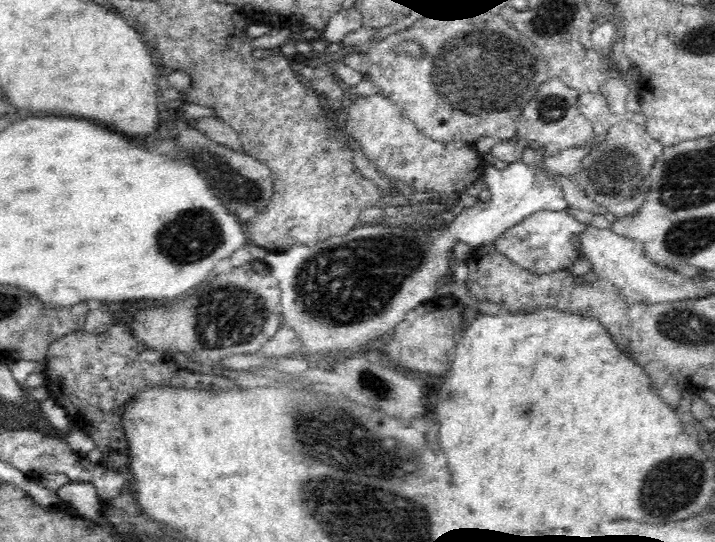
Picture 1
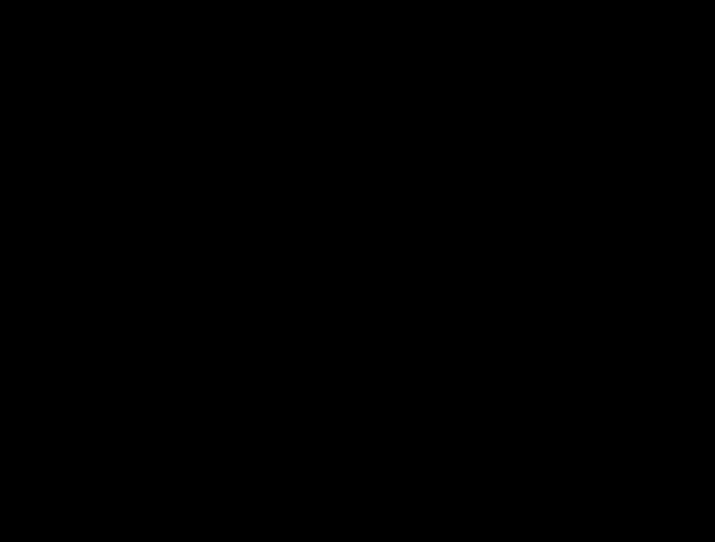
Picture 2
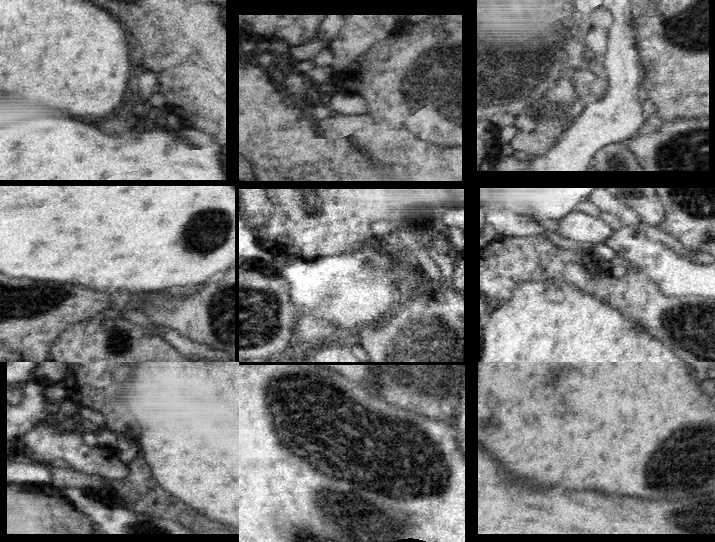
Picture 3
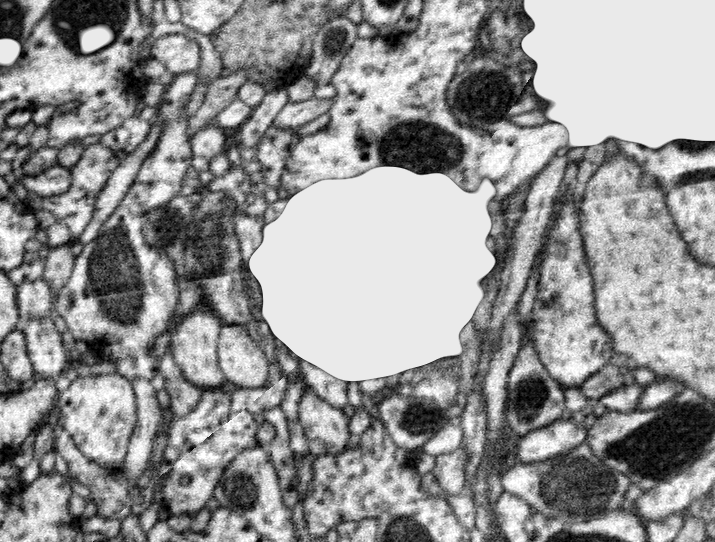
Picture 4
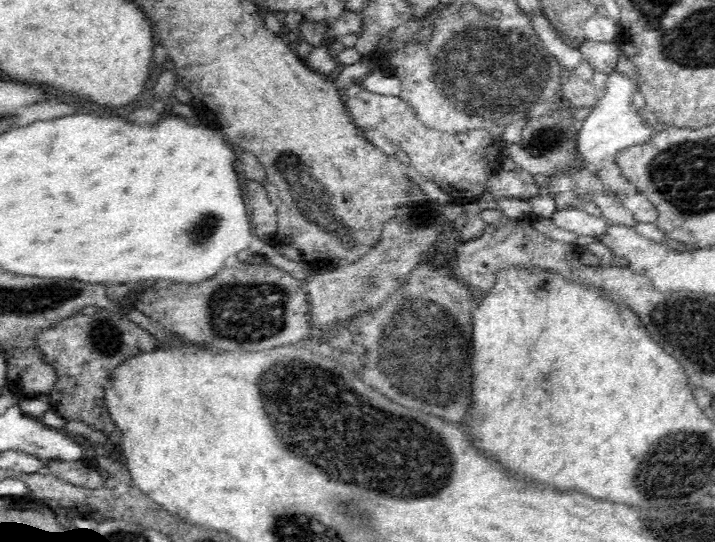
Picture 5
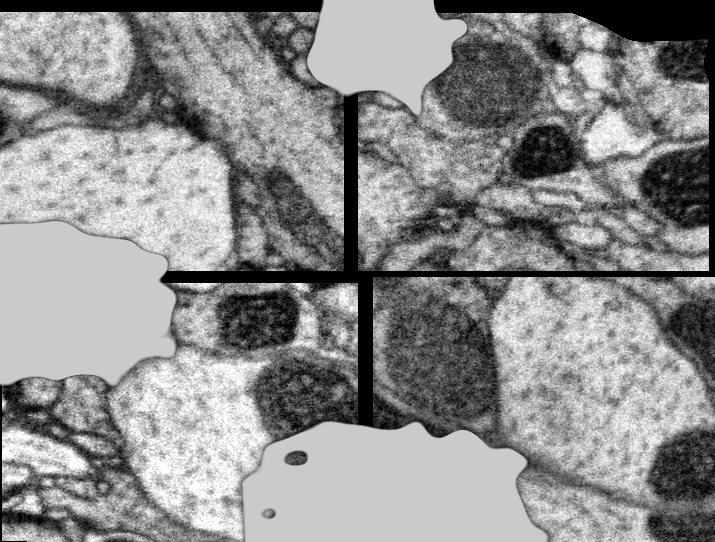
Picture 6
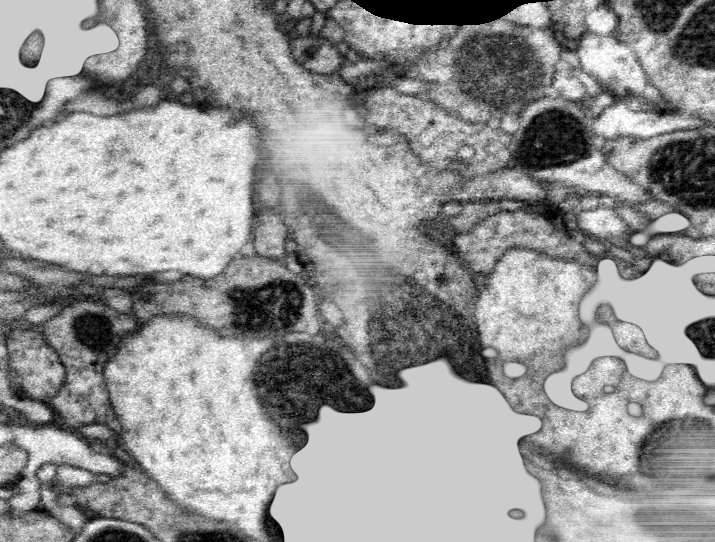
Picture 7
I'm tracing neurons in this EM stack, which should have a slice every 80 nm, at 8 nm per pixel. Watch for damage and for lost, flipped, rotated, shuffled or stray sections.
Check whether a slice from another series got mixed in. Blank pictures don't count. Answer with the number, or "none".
4

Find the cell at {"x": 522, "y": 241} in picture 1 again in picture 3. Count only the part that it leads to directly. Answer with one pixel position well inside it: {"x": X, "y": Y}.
{"x": 579, "y": 227}

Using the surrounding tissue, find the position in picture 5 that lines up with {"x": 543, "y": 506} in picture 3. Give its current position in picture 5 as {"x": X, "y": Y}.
{"x": 531, "y": 518}

